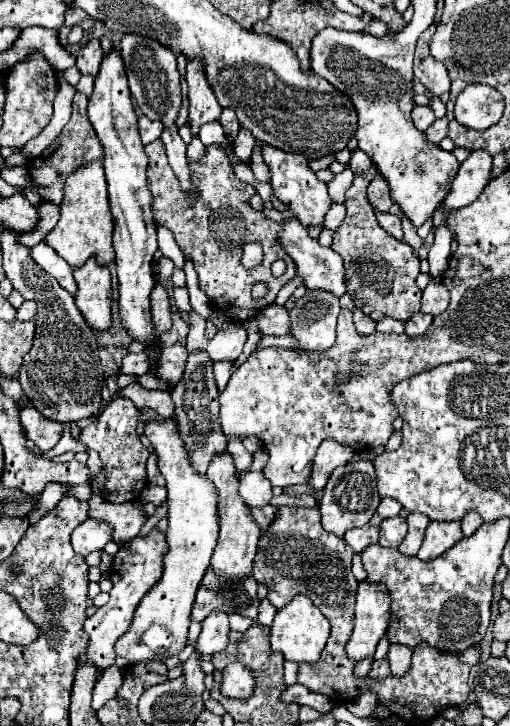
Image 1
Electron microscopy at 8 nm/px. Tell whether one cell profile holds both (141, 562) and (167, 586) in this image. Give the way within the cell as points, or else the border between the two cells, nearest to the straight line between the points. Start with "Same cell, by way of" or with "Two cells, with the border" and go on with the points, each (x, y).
Two cells, with the border (115, 646), (117, 640), (129, 629), (135, 610), (143, 596), (147, 595), (147, 592), (157, 584), (163, 575), (164, 555), (167, 551), (165, 533)

